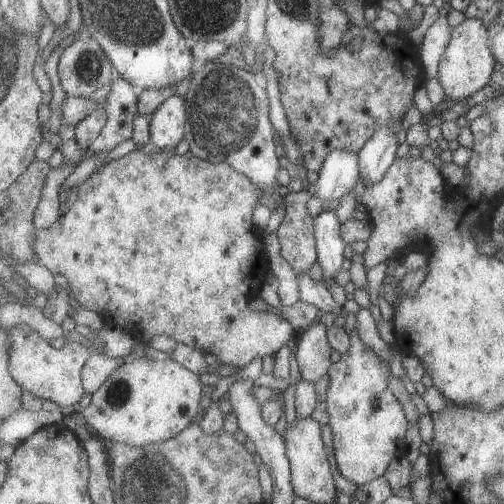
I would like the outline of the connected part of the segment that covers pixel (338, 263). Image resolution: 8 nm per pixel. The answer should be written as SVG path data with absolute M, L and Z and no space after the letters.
M335 210L323 211L315 217L318 242L318 263L323 270L323 281L335 284L337 272L349 256L349 244L342 237L342 225Z

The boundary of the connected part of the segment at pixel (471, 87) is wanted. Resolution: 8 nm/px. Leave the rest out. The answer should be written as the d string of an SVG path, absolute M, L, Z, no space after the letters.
M467 17L453 29L451 40L441 56L438 76L447 98L457 102L469 99L491 82L497 61L490 45L493 32L481 19Z

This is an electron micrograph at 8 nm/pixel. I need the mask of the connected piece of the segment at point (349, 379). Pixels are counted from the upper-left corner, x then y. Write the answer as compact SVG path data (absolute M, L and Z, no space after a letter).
M359 334L349 336L351 345L340 361L329 369L326 404L333 430L333 448L339 474L363 486L385 474L391 460L405 454L405 434L409 428L406 410L390 389L391 368L375 350L361 340Z

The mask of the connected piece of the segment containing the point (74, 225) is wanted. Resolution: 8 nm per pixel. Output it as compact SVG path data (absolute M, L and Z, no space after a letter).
M139 147L135 151L127 153L124 157L118 158L104 166L100 172L85 180L79 187L77 200L69 205L65 215L51 228L38 230L34 240L34 252L39 256L39 262L52 270L57 276L67 278L67 289L70 289L78 305L87 310L92 310L103 316L109 316L115 323L121 318L127 322L139 322L142 340L151 342L153 336L165 334L176 342L191 345L196 349L203 349L205 352L217 357L219 364L230 364L245 368L255 357L262 357L266 354L275 356L285 345L293 344L298 334L294 326L286 319L280 318L271 311L260 313L251 310L249 303L258 296L259 289L264 283L267 273L266 260L264 255L264 232L253 224L253 206L261 204L266 193L263 189L255 186L255 183L242 172L235 170L230 164L208 161L195 156L195 153L188 150L184 155L172 155L169 150L157 151L154 148Z

